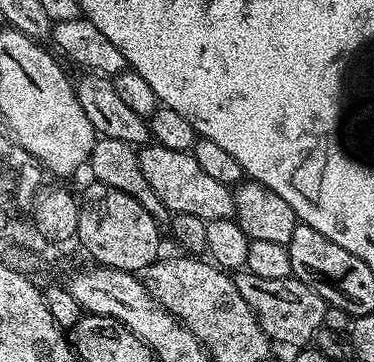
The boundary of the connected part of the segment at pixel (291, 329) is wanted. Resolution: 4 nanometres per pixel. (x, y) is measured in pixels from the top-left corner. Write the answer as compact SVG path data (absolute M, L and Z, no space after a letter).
M247 270L233 276L239 294L249 303L261 322L261 328L274 341L305 346L325 328L325 299L311 286L293 276L287 278L259 278Z

